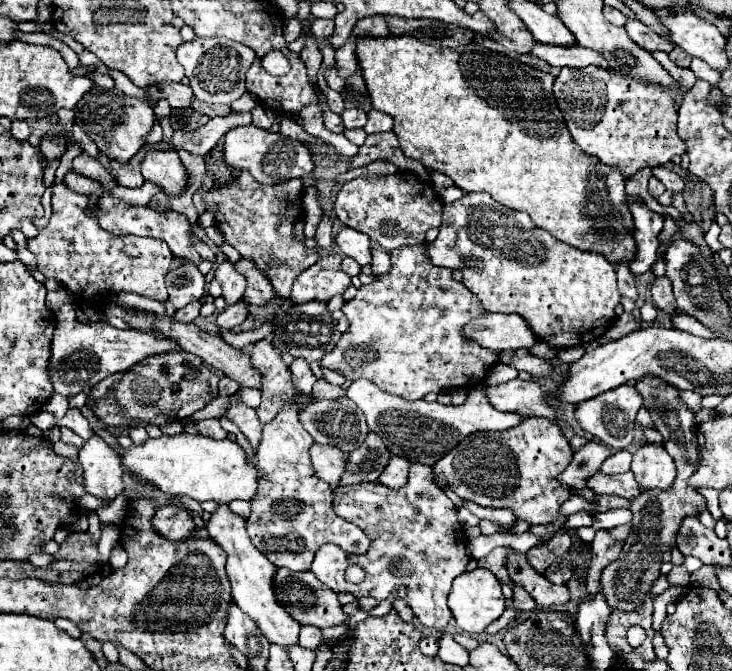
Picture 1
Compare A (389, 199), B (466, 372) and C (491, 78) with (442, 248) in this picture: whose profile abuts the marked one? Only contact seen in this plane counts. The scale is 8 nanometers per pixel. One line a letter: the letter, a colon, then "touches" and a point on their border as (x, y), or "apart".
A: touches (441, 216)
B: touches (475, 296)
C: touches (541, 227)

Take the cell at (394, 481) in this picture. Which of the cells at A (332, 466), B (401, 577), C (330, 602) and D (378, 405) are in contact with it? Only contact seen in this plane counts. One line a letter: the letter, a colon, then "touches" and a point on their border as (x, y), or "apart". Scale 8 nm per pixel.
A: apart
B: touches (402, 485)
C: apart
D: touches (403, 457)

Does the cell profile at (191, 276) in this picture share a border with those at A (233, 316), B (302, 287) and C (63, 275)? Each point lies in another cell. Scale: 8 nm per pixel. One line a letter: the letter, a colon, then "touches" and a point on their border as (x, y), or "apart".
A: apart
B: apart
C: touches (166, 285)

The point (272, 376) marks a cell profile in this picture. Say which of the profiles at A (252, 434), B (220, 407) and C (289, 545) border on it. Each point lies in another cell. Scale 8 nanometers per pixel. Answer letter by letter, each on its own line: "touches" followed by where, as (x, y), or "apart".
A: touches (258, 417)
B: apart
C: touches (278, 411)

